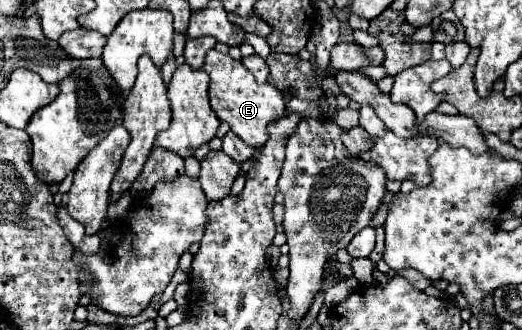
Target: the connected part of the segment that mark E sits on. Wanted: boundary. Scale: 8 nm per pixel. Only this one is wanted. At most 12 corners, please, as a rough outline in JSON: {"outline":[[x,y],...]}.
{"outline":[[215,49],[203,69],[217,117],[249,147],[285,113],[285,93]]}

